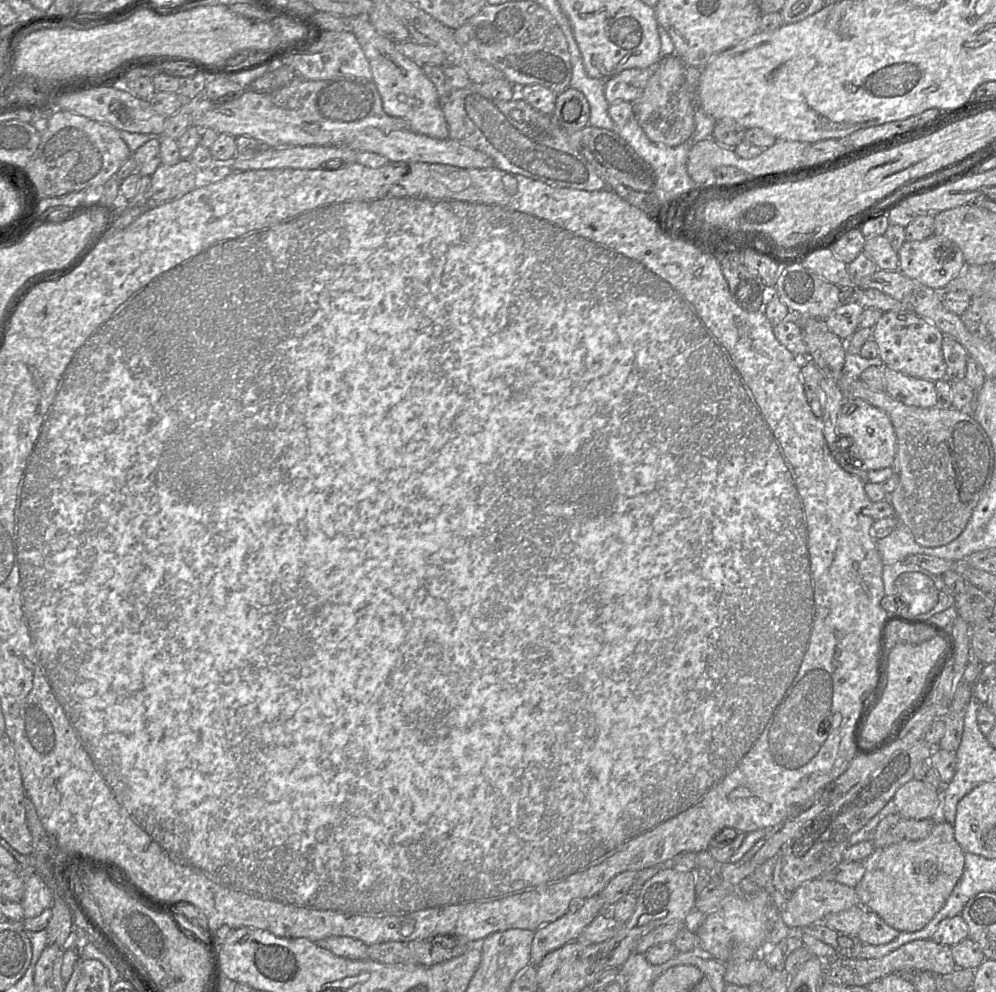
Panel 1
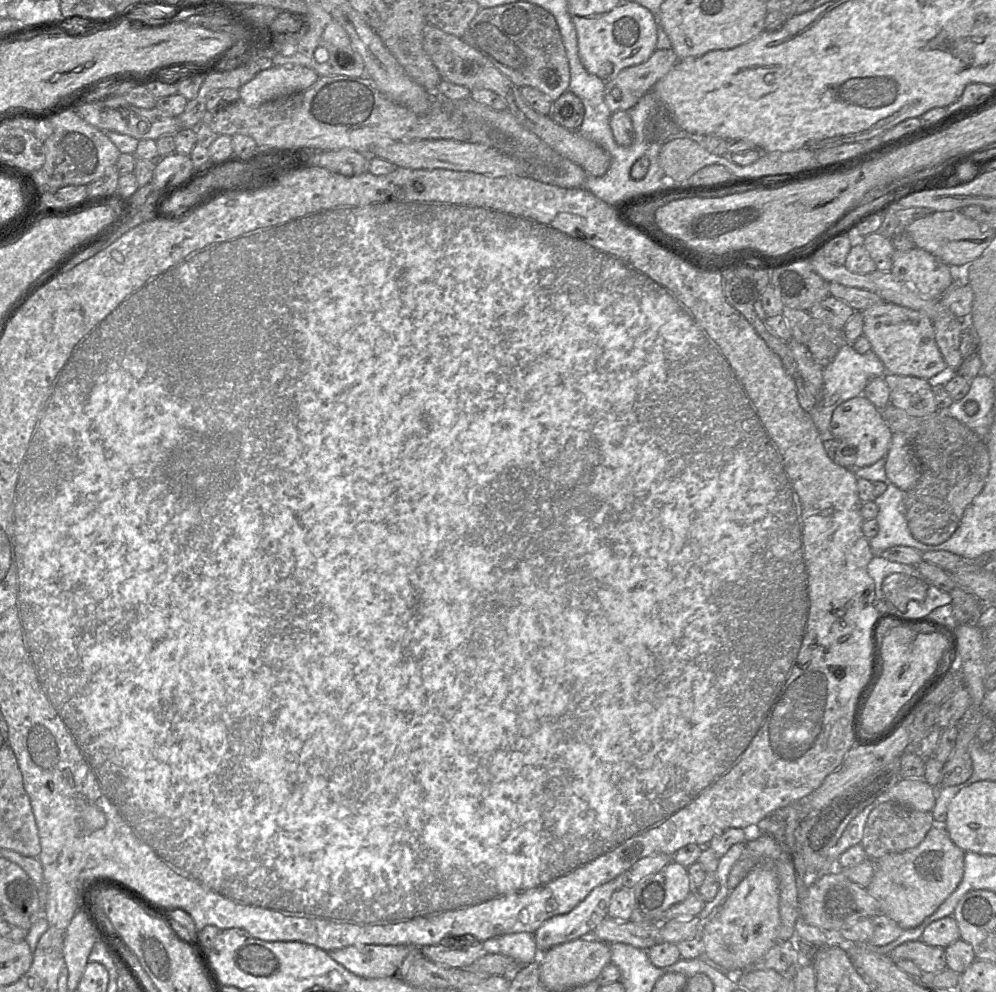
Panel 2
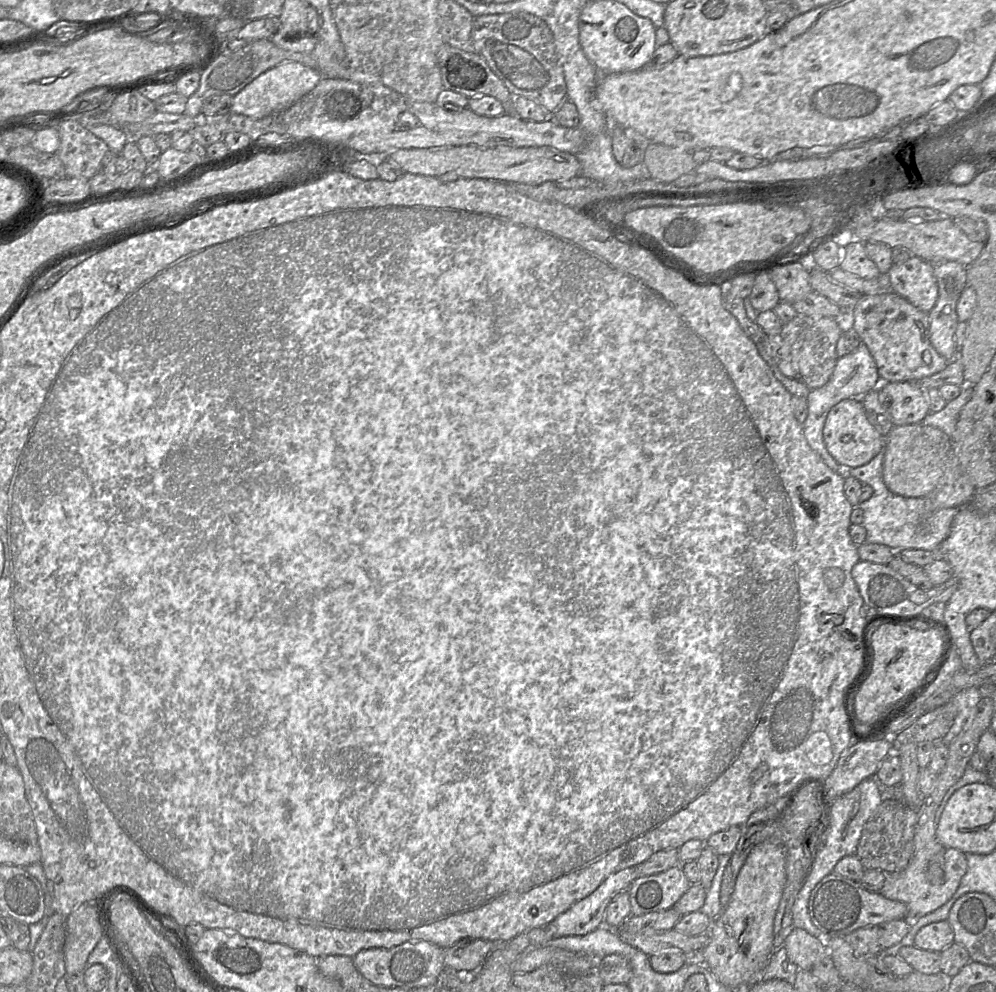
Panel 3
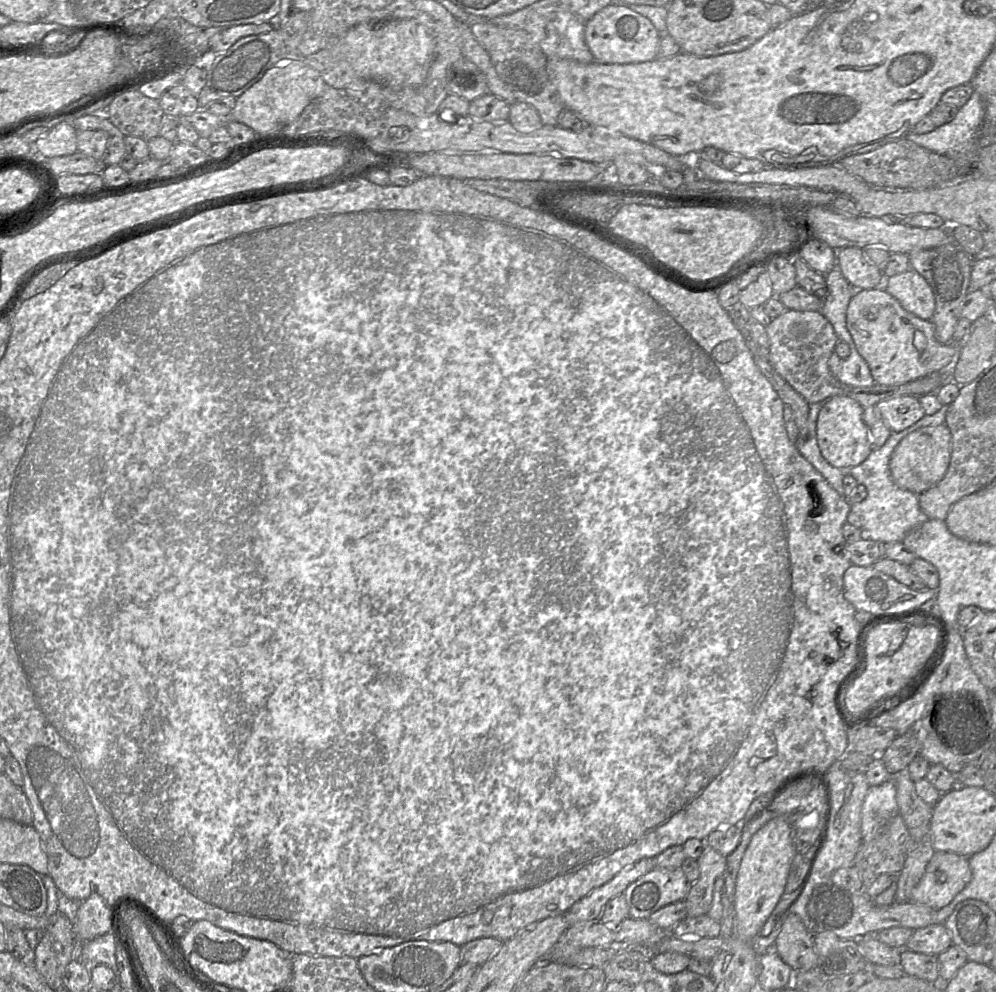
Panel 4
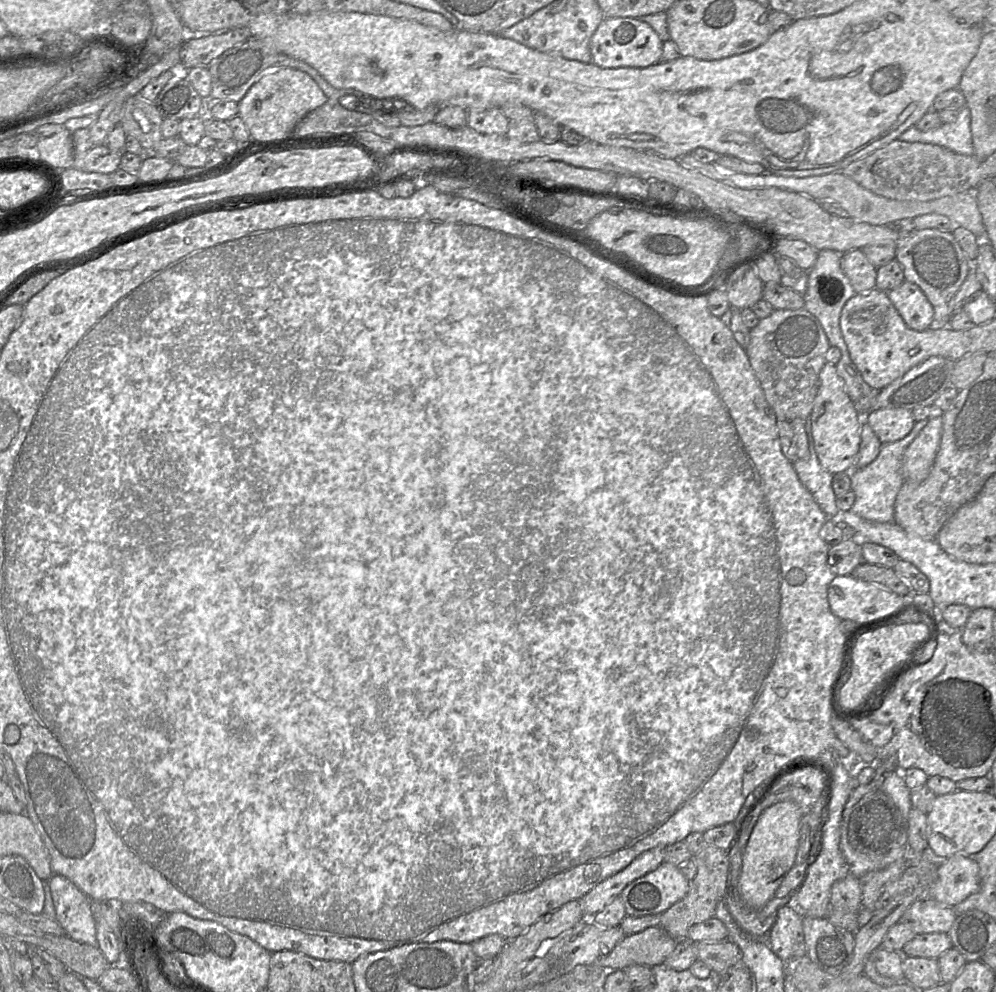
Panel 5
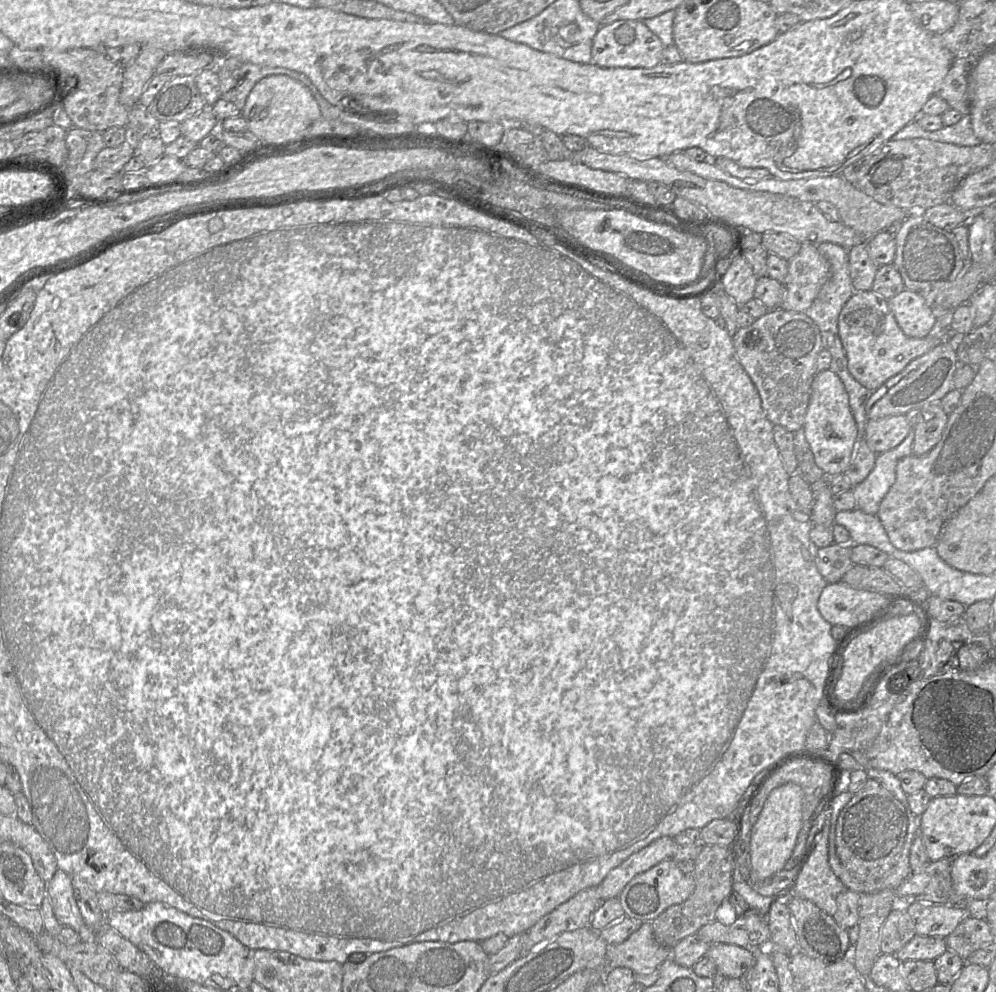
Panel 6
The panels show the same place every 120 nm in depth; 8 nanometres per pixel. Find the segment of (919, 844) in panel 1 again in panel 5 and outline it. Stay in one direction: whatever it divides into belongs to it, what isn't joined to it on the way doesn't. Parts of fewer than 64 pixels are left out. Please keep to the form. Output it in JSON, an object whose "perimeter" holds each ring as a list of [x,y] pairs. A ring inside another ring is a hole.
{"perimeter":[[[954,855],[943,860],[938,867],[938,878],[930,889],[929,898],[953,907],[980,889],[978,864],[969,856]]]}

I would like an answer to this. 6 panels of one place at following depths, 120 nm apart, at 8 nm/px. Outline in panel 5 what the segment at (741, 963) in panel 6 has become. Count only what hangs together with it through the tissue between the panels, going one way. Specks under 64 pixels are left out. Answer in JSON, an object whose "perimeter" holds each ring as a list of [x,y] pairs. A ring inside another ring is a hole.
{"perimeter":[[[727,939],[720,942],[699,942],[695,946],[697,960],[704,962],[713,974],[720,974],[729,967],[742,963],[740,948]]]}

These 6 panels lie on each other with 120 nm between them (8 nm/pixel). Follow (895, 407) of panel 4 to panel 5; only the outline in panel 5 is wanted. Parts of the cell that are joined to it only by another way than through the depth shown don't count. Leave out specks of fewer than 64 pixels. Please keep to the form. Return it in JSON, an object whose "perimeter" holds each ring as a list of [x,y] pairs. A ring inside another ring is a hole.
{"perimeter":[[[903,408],[871,410],[865,415],[864,421],[869,424],[882,444],[904,438],[916,423],[912,411]]]}

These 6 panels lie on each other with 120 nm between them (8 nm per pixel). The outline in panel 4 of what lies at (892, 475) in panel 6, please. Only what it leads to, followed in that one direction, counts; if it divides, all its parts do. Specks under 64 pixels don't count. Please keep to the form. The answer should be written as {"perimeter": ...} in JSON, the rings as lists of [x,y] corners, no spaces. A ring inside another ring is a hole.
{"perimeter":[[[908,428],[891,433],[883,446],[874,448],[865,461],[846,471],[867,489],[866,498],[860,503],[851,505],[851,511],[862,520],[863,537],[880,544],[902,542],[911,530],[927,520],[919,506],[919,495],[898,487],[890,475],[891,455],[899,442],[909,434]]]}

